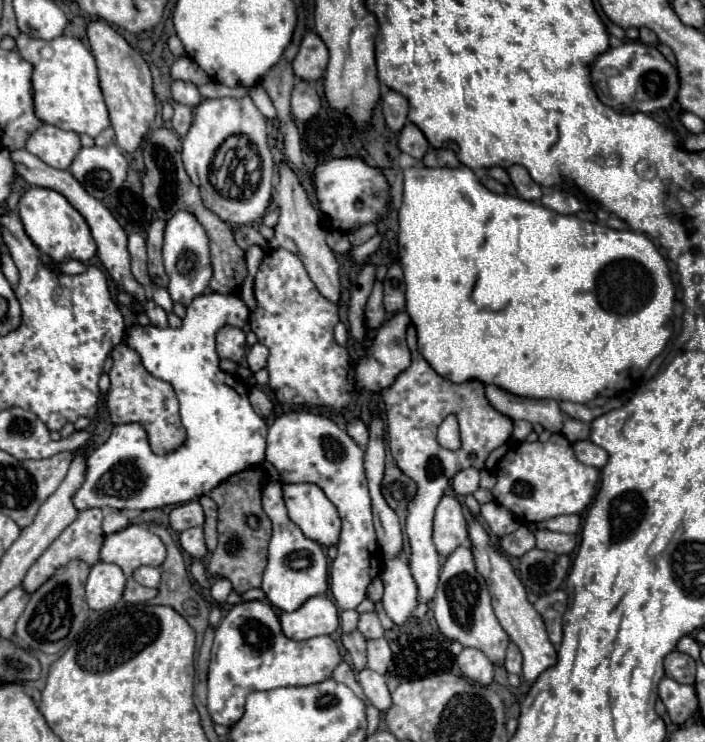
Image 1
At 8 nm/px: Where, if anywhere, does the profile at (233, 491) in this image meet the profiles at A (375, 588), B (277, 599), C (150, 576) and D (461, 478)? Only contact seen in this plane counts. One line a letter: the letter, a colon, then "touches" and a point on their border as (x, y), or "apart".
A: apart
B: touches (271, 532)
C: apart
D: apart

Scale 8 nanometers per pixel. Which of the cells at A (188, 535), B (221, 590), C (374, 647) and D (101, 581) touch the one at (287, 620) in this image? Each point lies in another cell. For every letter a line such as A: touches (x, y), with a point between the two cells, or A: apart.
A: apart
B: apart
C: apart
D: apart

